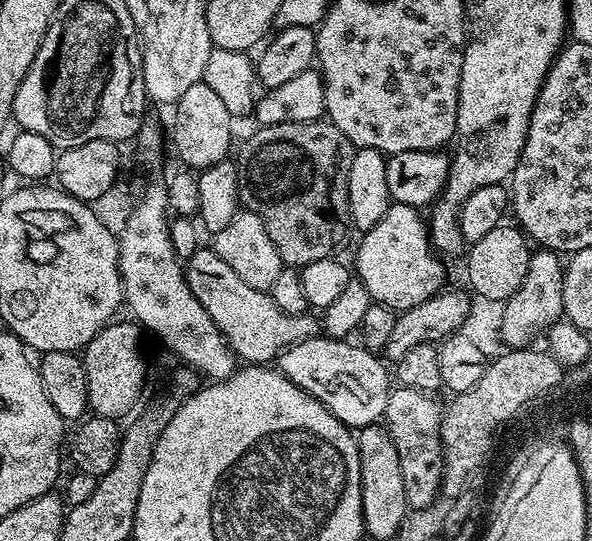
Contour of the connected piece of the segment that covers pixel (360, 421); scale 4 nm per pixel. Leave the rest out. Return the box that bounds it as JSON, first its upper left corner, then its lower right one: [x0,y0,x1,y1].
[275,334,391,430]

